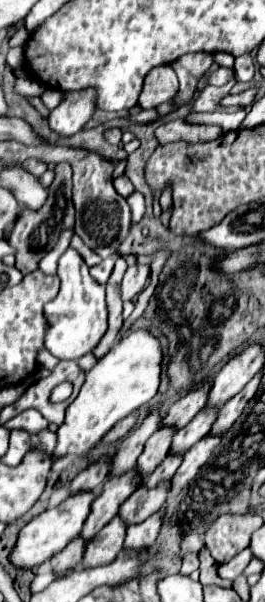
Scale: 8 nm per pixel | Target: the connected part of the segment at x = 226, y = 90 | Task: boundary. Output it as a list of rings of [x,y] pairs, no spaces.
[[[231,80],[231,83],[223,85],[223,87],[205,87],[201,97],[193,104],[193,111],[223,111],[227,113],[235,113],[235,111],[241,111],[243,107],[241,105],[235,105],[235,107],[225,107],[221,105],[221,99],[225,95],[229,95],[231,88],[235,85],[236,80]]]

